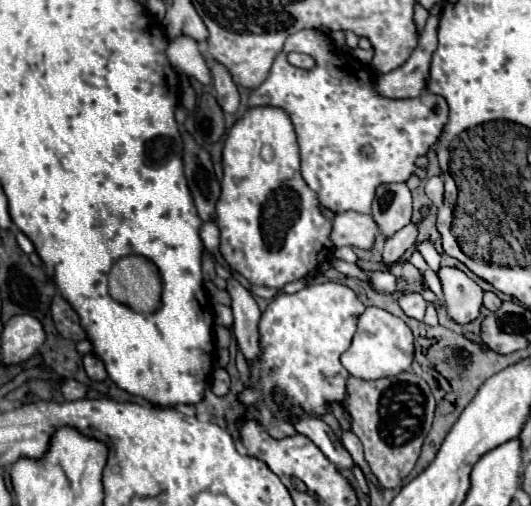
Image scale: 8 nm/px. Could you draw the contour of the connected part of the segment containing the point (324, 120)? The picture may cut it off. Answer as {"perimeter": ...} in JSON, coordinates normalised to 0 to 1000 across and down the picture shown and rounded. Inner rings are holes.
{"perimeter":[[[557,63],[542,71],[535,103],[520,111],[501,158],[471,182],[467,202],[475,213],[516,209],[539,217],[554,245],[557,277],[565,289],[569,352],[595,379],[599,399],[629,423],[655,415],[667,415],[674,423],[697,423],[697,403],[712,368],[734,360],[765,360],[776,340],[798,352],[802,340],[783,328],[783,312],[806,300],[806,292],[825,277],[832,253],[844,241],[844,206],[832,190],[798,182],[787,194],[731,198],[708,186],[701,138],[674,119],[633,111],[621,79],[614,71],[603,71],[603,63]],[[542,103],[584,107],[595,119],[595,130],[580,138],[557,134],[542,126]]]}

